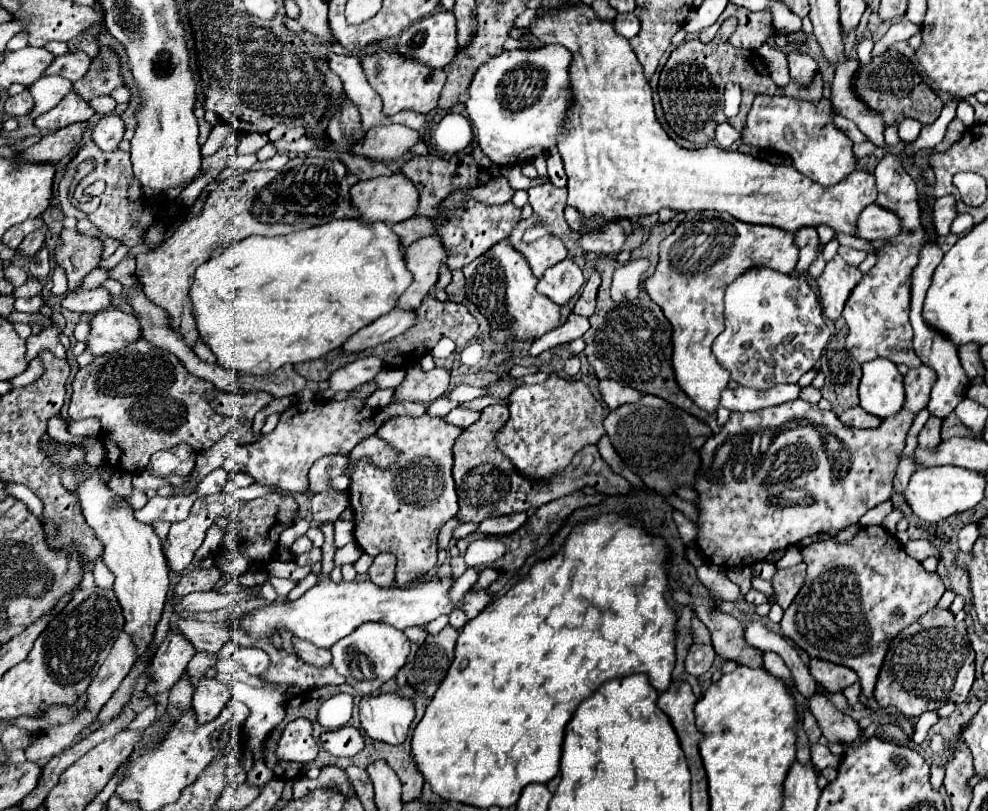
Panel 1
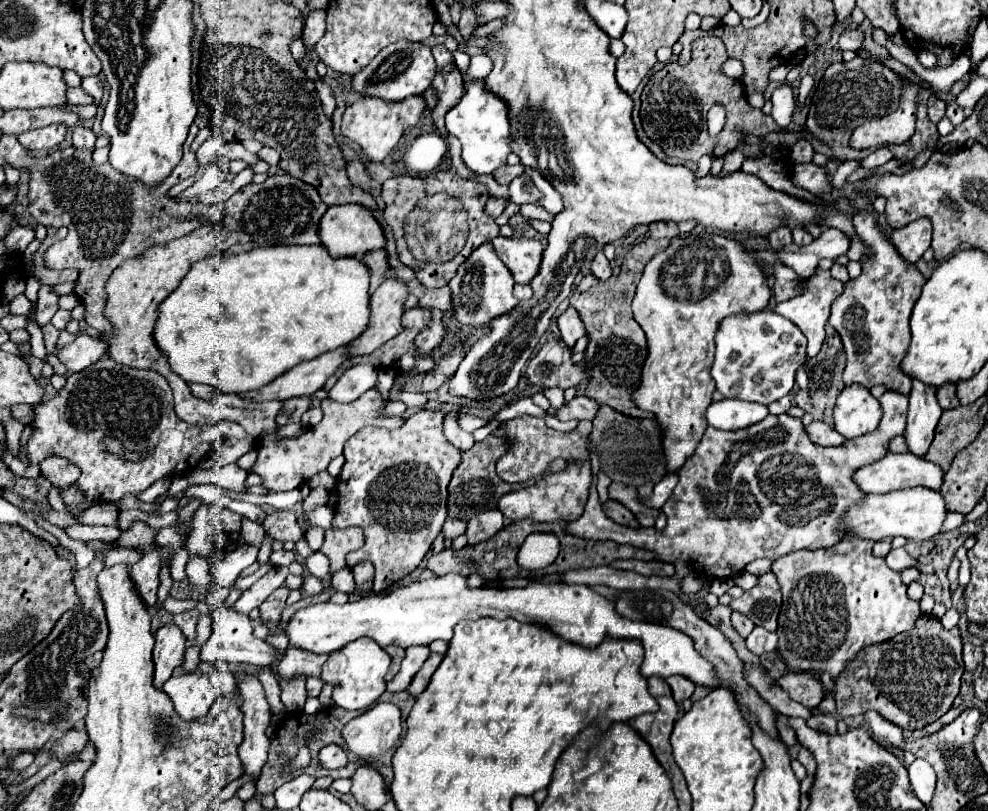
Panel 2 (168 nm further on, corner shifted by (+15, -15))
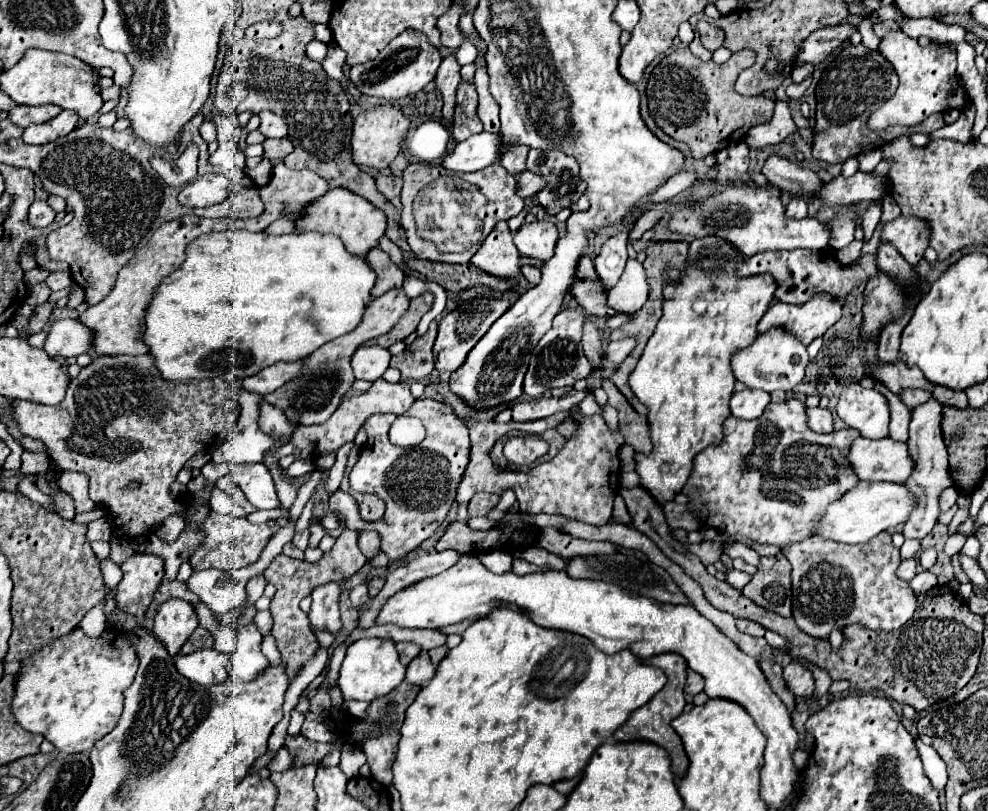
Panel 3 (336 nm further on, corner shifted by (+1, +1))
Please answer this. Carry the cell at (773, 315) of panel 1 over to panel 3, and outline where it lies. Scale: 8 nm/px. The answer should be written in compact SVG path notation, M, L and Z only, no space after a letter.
M773 326L767 332L759 334L753 344L739 348L731 358L735 378L743 382L747 388L759 388L765 392L793 390L803 380L807 364L809 364L807 346L799 340L797 334L793 334L783 326Z

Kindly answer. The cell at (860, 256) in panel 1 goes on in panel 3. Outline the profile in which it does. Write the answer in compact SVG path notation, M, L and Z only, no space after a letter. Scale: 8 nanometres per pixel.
M851 242L847 248L841 248L841 250L837 252L839 262L845 264L845 266L855 264L857 258L861 258L861 246L863 246L863 242Z

